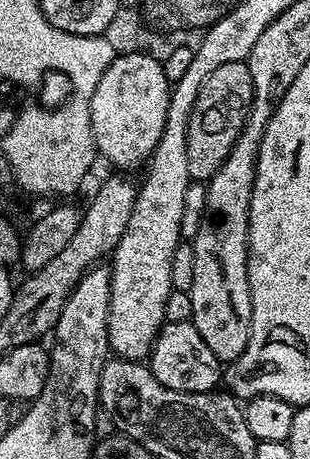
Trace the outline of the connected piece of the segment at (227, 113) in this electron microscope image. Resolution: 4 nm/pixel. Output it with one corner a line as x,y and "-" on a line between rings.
246,61
223,63
209,74
194,102
193,113
187,120
186,153
192,181
205,182
216,173
229,156
240,130
247,121
253,96
252,74

